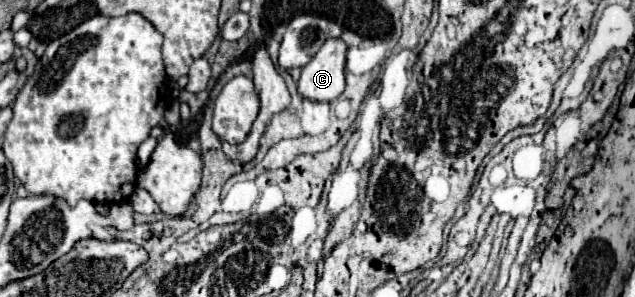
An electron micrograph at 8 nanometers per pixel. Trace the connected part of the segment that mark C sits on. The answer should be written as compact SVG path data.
M328 38L318 54L302 68L298 92L316 102L332 102L346 84L346 44L342 38Z

